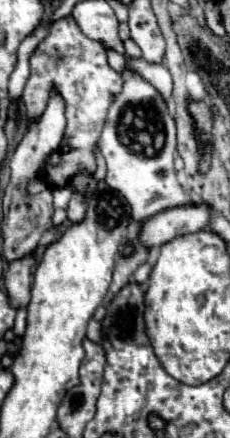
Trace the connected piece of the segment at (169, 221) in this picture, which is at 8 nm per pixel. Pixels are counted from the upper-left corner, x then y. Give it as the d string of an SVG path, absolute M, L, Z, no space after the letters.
M201 203L201 205L179 205L171 207L167 211L157 213L153 219L145 221L141 229L141 241L153 249L161 247L169 239L175 239L179 235L195 233L201 229L207 229L211 219L211 207Z

